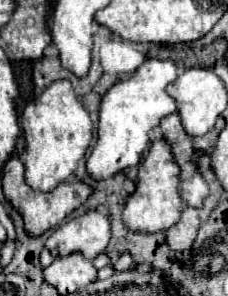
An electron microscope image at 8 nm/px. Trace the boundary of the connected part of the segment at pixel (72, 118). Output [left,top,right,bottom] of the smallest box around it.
[20,79,92,193]

